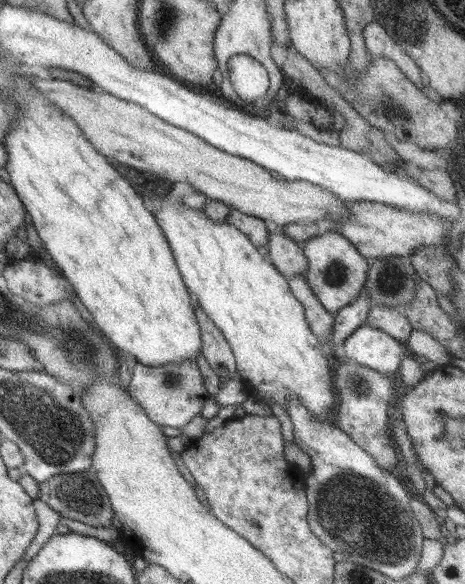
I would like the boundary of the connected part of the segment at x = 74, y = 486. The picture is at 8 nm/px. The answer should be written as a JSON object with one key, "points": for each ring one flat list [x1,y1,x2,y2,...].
{"points":[[79,473,79,477,63,474,53,475,49,481,39,483,39,499,49,504,63,517,75,519,93,527,111,527,114,511,108,494,97,481,91,481,89,477,87,479,85,477,87,477,87,473]]}

